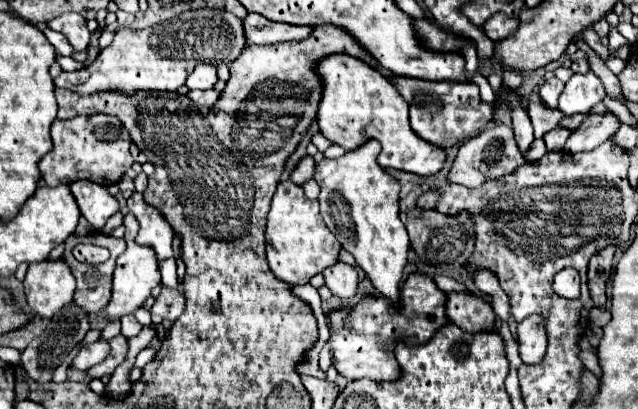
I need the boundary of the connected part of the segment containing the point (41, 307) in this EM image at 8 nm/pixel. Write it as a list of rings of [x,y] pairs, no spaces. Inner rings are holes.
[[[61,259],[29,265],[23,283],[27,303],[37,315],[51,317],[73,301],[75,277]]]

